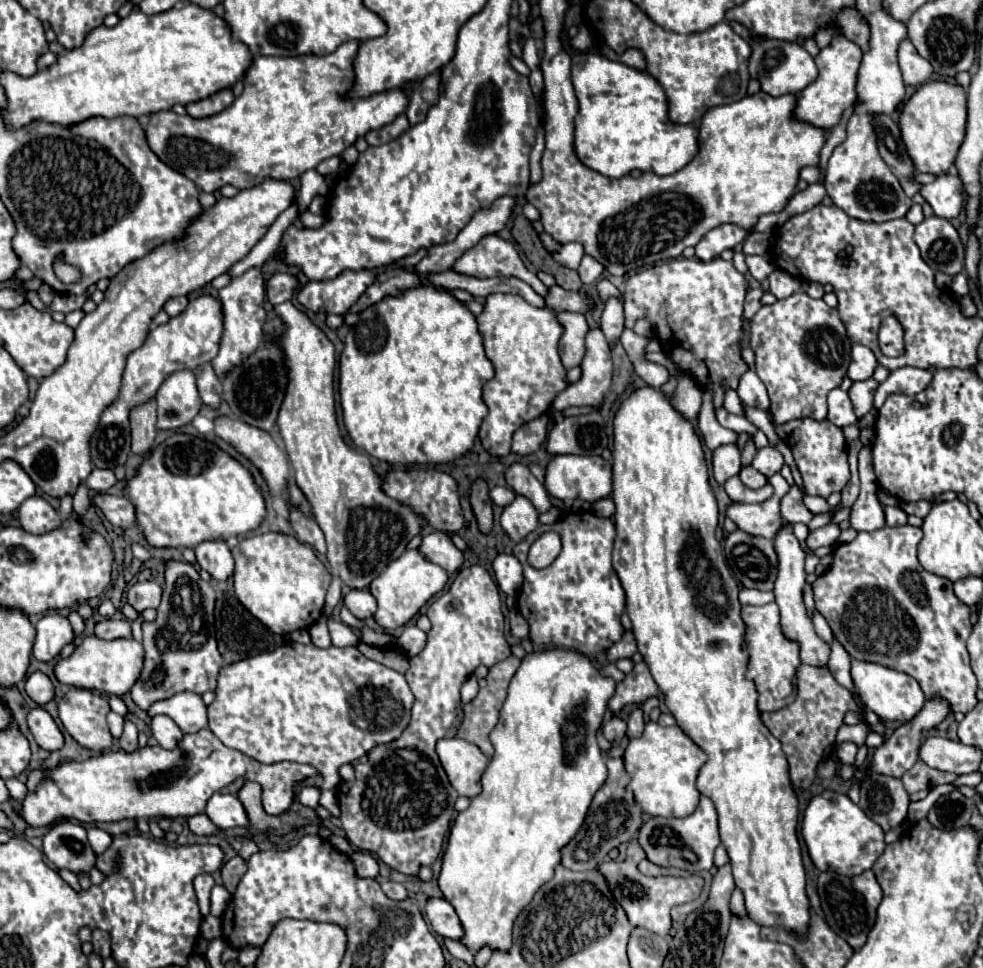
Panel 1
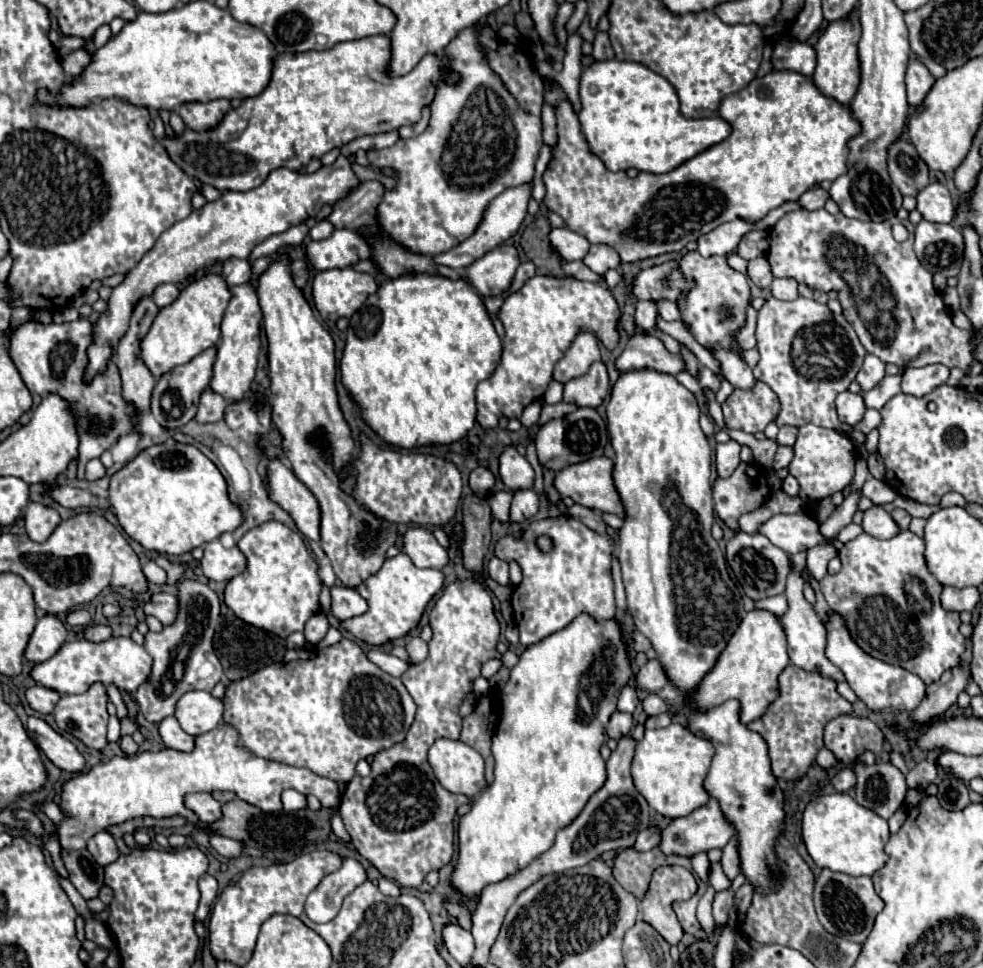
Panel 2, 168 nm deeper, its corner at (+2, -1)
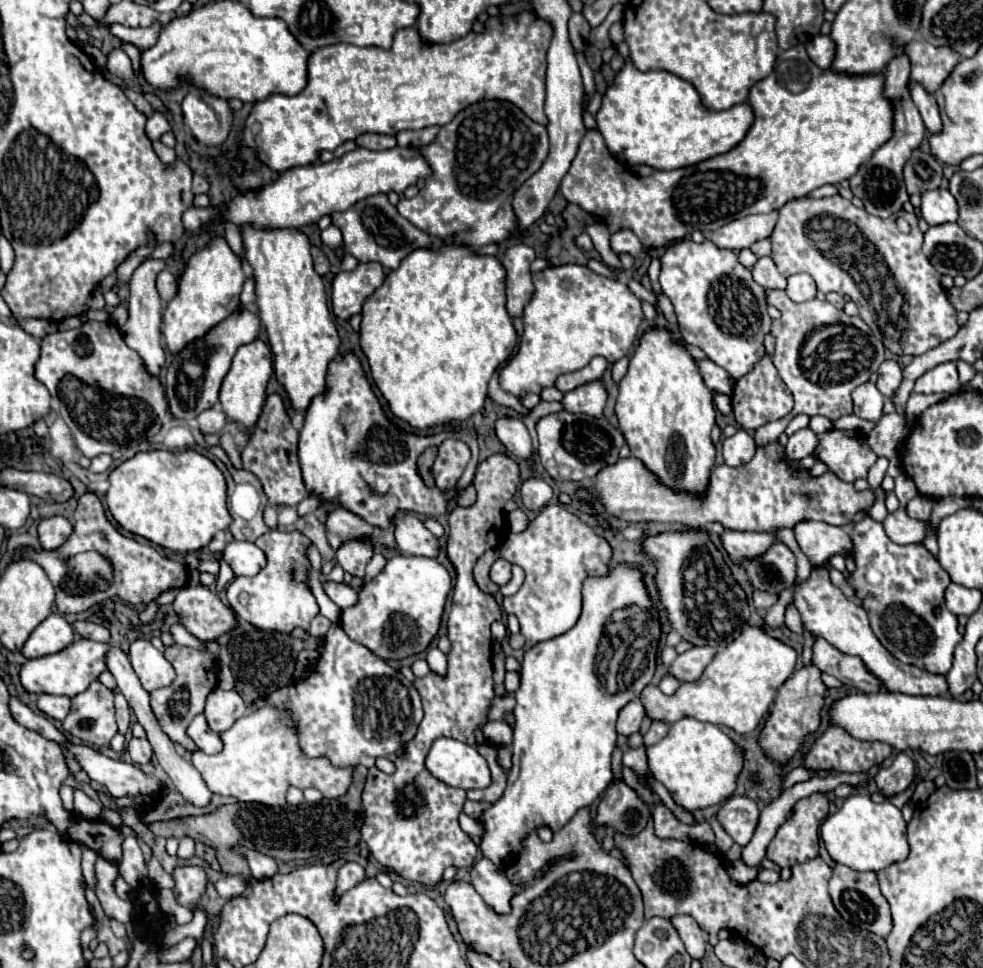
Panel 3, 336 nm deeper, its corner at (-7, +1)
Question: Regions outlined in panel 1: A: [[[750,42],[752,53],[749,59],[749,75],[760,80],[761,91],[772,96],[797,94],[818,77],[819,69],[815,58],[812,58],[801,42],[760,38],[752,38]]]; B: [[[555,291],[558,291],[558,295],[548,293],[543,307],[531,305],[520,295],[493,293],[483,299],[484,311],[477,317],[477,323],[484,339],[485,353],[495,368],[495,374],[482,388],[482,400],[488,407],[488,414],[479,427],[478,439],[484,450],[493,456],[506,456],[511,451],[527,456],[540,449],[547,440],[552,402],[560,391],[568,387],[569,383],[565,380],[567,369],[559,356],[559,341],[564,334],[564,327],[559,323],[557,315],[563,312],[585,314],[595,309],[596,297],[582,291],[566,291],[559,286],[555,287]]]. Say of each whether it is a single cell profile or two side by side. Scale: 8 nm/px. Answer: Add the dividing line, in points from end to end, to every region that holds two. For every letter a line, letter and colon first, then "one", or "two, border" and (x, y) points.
A: one
B: two, border (549, 413), (540, 414), (524, 422), (513, 433), (510, 443), (511, 450)

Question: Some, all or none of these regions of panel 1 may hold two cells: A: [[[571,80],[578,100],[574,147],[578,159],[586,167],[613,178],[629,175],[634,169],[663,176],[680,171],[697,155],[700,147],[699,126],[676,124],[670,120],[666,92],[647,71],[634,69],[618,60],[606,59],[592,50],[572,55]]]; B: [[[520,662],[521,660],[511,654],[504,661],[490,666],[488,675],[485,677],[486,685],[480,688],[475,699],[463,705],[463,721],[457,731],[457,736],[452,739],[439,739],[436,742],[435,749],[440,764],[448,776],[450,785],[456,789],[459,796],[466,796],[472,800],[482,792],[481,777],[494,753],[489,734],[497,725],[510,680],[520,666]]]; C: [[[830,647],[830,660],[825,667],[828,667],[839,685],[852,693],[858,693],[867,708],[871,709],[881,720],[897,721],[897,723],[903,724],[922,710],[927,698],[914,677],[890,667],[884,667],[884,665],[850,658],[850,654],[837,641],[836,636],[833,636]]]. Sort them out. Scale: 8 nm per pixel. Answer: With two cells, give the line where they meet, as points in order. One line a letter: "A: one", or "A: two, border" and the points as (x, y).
A: one
B: two, border (456, 736), (473, 742), (488, 760)
C: two, border (851, 658), (849, 675), (855, 691)

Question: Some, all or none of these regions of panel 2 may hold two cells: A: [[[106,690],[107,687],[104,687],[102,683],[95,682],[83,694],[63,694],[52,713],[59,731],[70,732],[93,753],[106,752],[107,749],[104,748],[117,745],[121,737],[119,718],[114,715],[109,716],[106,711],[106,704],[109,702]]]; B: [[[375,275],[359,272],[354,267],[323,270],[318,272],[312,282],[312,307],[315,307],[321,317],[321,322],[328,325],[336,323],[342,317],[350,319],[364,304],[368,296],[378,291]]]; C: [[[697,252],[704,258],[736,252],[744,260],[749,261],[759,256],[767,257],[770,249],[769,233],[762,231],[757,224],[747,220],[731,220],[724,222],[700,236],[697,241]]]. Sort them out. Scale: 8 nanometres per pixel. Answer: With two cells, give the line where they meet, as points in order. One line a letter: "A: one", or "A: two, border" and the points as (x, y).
A: two, border (109, 716), (106, 724), (106, 738), (111, 744)
B: one
C: two, border (757, 227), (750, 230), (737, 243), (735, 251)

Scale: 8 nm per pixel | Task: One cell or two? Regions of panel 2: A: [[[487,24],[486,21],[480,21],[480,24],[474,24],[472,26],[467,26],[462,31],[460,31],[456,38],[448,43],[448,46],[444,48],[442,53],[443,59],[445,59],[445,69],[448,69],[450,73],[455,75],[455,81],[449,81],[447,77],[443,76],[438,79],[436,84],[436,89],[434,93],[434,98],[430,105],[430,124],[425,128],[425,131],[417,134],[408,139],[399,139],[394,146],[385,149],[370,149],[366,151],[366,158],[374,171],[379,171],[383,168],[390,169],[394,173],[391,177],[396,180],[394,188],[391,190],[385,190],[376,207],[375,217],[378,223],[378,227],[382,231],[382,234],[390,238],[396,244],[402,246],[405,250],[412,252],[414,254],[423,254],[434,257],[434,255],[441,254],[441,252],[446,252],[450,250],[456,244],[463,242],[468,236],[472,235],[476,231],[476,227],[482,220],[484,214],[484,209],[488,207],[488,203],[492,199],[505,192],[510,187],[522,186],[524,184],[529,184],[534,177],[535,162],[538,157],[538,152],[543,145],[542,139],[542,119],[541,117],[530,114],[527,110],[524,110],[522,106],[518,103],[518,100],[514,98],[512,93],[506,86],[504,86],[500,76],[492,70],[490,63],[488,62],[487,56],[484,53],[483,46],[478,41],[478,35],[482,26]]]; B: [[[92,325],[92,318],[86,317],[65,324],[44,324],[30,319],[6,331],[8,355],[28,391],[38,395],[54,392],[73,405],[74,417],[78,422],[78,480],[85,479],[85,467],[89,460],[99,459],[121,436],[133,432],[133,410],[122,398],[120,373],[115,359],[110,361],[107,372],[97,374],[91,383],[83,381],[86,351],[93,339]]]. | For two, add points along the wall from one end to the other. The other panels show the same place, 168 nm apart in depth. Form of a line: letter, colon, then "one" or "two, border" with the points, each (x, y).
A: one
B: one

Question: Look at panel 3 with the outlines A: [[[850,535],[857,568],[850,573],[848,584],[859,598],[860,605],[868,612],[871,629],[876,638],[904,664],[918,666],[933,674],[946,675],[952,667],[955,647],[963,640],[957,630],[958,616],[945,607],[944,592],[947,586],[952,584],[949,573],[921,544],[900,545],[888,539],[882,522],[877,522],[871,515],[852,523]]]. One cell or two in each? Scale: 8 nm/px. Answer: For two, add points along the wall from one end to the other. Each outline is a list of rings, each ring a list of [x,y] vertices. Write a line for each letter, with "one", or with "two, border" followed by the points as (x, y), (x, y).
A: one

